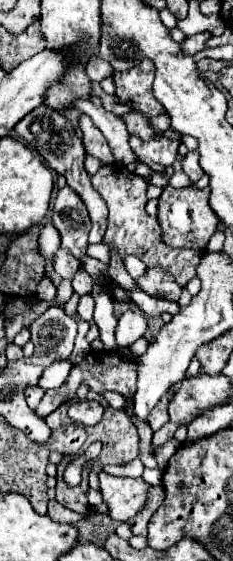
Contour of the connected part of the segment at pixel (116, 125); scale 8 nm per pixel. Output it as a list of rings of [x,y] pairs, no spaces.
[[[78,99],[76,107],[86,113],[94,125],[102,131],[102,135],[106,137],[110,149],[112,149],[112,155],[116,159],[116,163],[122,163],[122,153],[126,153],[126,163],[134,163],[134,153],[128,145],[128,131],[126,131],[126,123],[122,121],[122,117],[114,115],[114,113],[108,113],[104,111],[102,107],[94,107],[92,101],[84,101],[84,99]]]

